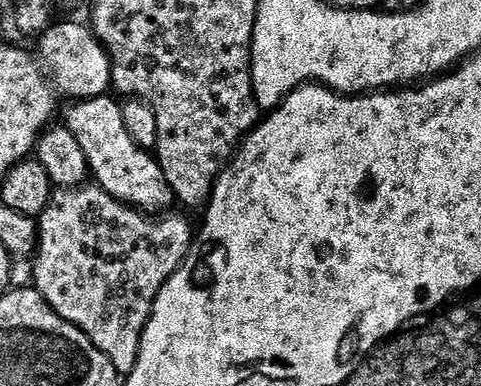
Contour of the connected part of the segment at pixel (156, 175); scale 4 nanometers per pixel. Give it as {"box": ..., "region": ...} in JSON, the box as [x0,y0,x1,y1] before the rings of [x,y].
{"box":[64,94,175,212],"region":[[[104,94],[94,99],[70,102],[65,111],[64,126],[75,135],[86,154],[96,186],[111,193],[119,202],[136,207],[138,211],[168,212],[175,200],[171,185],[167,185],[167,177],[163,177],[163,169],[148,150],[132,139],[124,121],[122,104],[116,98],[109,98],[108,94]]]}

